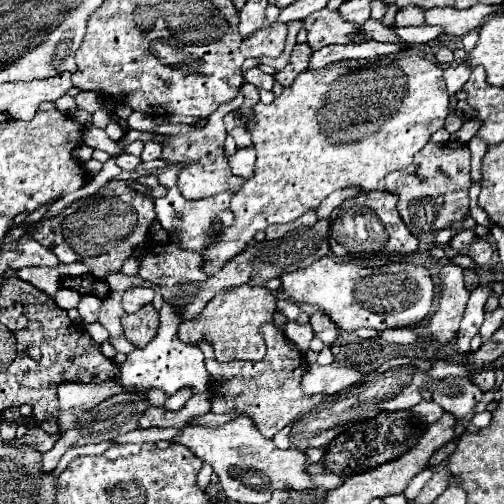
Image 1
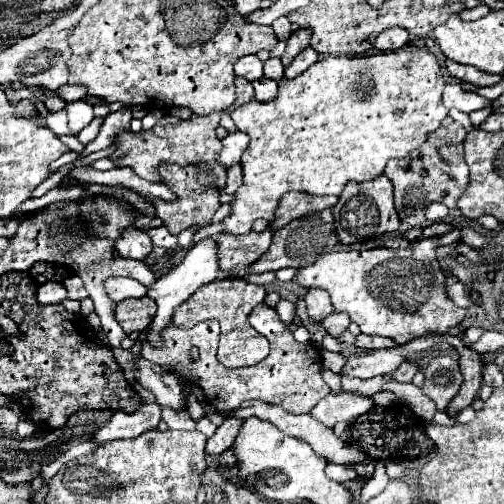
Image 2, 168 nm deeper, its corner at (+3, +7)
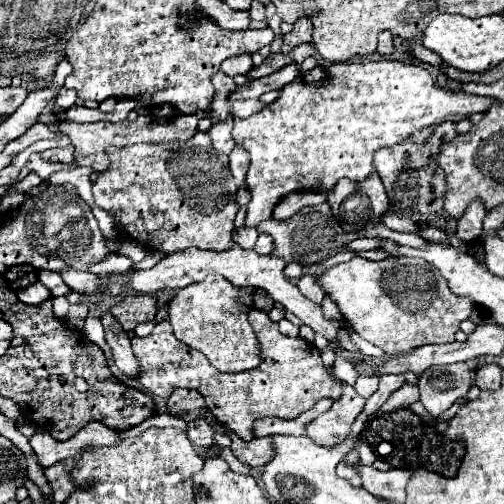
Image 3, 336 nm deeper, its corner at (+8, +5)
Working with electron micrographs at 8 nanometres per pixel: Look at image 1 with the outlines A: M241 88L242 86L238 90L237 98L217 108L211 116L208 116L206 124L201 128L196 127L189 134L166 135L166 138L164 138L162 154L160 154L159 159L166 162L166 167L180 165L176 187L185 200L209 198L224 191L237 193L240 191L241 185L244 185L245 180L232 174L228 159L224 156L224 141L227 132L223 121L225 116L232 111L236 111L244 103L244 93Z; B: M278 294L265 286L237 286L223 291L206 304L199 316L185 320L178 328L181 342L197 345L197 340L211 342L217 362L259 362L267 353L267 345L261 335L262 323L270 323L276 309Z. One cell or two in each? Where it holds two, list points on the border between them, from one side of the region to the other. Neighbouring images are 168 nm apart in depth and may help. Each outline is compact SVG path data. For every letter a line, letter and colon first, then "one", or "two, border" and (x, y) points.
A: one
B: one

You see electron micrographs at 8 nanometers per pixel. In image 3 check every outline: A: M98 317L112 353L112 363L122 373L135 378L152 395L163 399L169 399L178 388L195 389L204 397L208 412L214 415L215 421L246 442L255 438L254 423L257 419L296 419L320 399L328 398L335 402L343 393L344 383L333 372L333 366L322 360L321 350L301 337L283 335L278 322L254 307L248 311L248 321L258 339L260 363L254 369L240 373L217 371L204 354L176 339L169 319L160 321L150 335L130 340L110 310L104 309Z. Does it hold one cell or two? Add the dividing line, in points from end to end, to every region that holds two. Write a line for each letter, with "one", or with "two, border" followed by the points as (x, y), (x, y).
A: two, border (131, 340), (131, 349), (138, 365), (138, 374), (134, 377)

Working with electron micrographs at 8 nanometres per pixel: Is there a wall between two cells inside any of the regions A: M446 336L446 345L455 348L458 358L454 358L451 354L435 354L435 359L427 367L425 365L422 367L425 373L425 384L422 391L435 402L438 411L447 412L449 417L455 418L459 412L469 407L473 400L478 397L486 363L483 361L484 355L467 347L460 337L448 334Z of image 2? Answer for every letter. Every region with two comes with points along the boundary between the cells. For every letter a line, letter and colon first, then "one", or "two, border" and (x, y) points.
A: two, border (457, 359), (462, 380), (457, 392), (446, 405), (445, 411)

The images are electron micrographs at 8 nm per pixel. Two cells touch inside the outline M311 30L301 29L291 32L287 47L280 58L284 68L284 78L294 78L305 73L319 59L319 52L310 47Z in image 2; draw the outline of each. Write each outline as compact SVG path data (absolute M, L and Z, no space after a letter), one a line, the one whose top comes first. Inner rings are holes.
M301 28L298 31L291 32L291 35L286 40L287 47L280 58L283 68L288 68L288 65L294 61L295 57L310 46L311 34L311 30Z
M309 46L295 57L294 61L288 65L288 68L284 68L284 78L294 78L302 75L302 73L305 73L318 59L319 52Z

